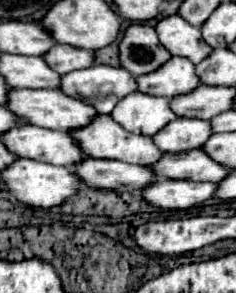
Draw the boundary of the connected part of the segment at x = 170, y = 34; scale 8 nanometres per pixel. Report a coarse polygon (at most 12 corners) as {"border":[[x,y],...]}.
{"border":[[182,16],[162,18],[160,44],[172,56],[200,64],[212,46]]}

